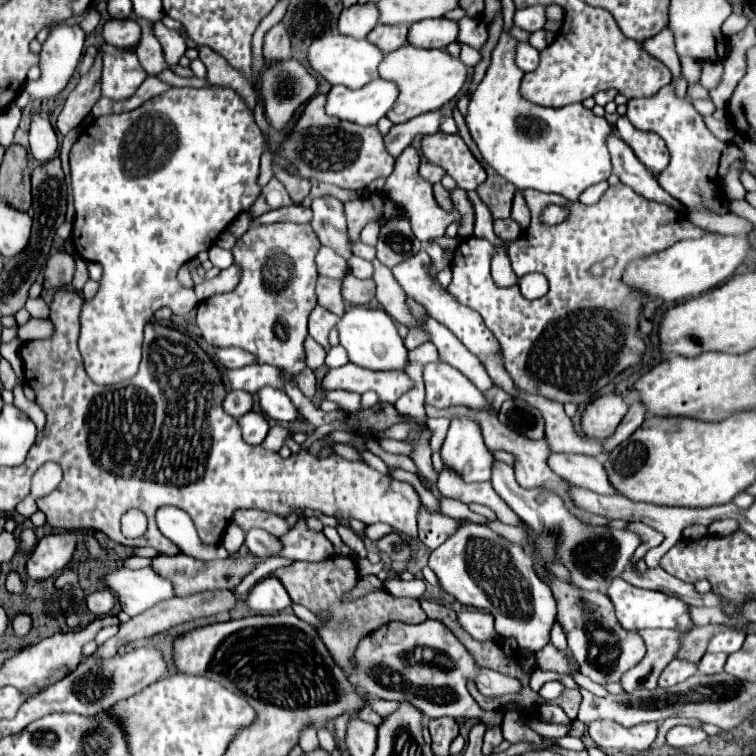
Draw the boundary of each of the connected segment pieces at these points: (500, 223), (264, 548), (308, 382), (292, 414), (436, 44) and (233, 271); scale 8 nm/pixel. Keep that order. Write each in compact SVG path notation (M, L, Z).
M496 220L494 222L494 232L496 232L496 236L500 240L508 242L508 240L518 238L522 234L522 228L520 228L520 224L516 220Z
M248 530L246 532L246 546L254 556L274 556L276 552L280 552L280 542L276 536L264 532L264 530Z
M306 368L300 376L298 376L298 388L306 394L306 398L314 398L316 396L316 388L318 388L318 382L316 382L316 376L314 376L314 372L310 370L310 368Z
M264 386L258 390L258 404L266 418L272 422L292 422L298 418L298 412L292 404L292 400L286 396L284 390Z
M430 18L412 24L408 42L418 48L446 48L458 40L458 22L448 18Z
M232 264L230 268L222 270L216 278L206 280L206 282L194 286L194 290L196 290L196 294L198 294L200 300L206 300L206 298L210 298L214 294L232 292L238 286L238 282L240 282L240 266Z

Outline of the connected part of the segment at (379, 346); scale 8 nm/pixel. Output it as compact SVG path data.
M352 306L340 316L336 330L352 364L368 370L396 370L406 366L406 346L398 336L396 322L384 310Z

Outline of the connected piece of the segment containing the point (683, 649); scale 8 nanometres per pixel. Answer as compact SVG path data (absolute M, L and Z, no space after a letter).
M708 624L708 626L698 626L694 628L694 632L686 632L680 636L680 650L676 654L676 658L680 660L688 660L692 664L698 664L698 660L704 656L706 646L708 646L708 638L718 632L724 626L718 624Z

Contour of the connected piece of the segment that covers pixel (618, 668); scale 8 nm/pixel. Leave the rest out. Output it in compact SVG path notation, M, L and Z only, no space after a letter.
M558 578L550 582L550 588L554 590L554 598L558 602L558 622L566 632L568 648L584 676L600 684L618 682L624 676L624 672L634 668L644 658L646 654L644 640L636 632L626 632L618 624L612 602L608 600L606 594L578 592L576 588Z

